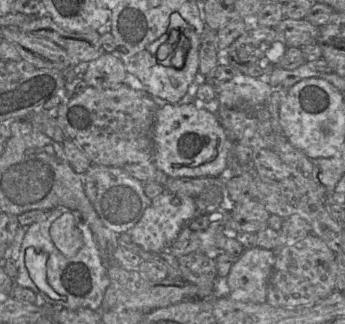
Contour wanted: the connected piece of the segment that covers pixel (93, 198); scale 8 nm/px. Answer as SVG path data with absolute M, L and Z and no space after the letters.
M91 164L82 177L85 193L103 224L116 233L128 232L141 218L151 200L146 196L144 183L128 174L122 167Z

